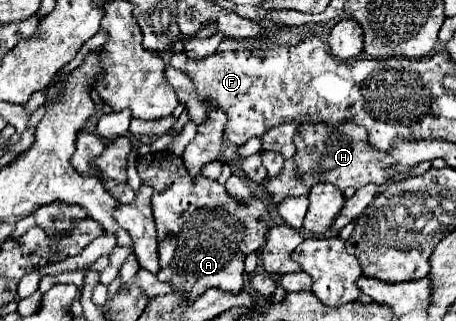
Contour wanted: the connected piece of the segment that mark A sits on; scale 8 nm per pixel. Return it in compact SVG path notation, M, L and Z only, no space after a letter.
M151 152L137 158L139 178L153 188L161 266L157 278L171 284L173 292L189 294L189 304L209 288L239 294L243 288L245 256L263 246L271 216L261 198L251 198L249 206L239 206L225 192L225 186L213 180L203 184L201 174L191 178L185 169L182 158L171 156L171 152Z

